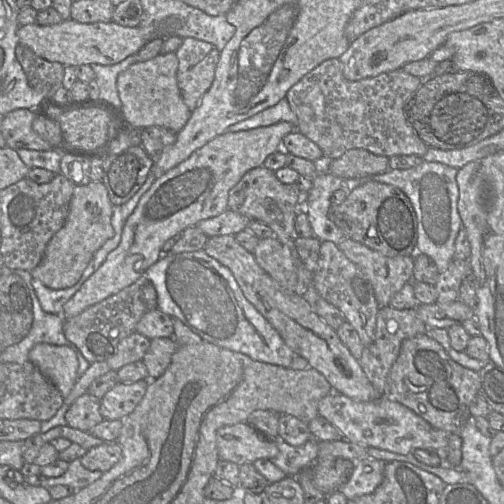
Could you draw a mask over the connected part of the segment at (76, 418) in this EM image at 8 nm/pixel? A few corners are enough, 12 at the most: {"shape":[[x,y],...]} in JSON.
{"shape":[[81,395],[70,405],[66,426],[90,432],[104,420],[100,399]]}

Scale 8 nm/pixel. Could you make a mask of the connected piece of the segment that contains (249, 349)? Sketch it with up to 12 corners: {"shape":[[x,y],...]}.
{"shape":[[203,249],[144,277],[204,341],[290,368],[295,353]]}

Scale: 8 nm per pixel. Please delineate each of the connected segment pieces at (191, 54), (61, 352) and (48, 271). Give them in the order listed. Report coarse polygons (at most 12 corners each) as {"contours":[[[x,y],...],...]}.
{"contours":[[[185,37],[177,84],[192,112],[212,85],[220,51]],[[36,344],[29,361],[66,398],[79,362],[68,346]],[[102,181],[75,185],[65,224],[31,271],[75,285],[114,236]]]}

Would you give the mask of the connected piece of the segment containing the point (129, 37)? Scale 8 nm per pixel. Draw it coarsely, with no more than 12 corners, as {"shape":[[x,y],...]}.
{"shape":[[178,19],[21,25],[19,43],[63,66],[113,65]]}

